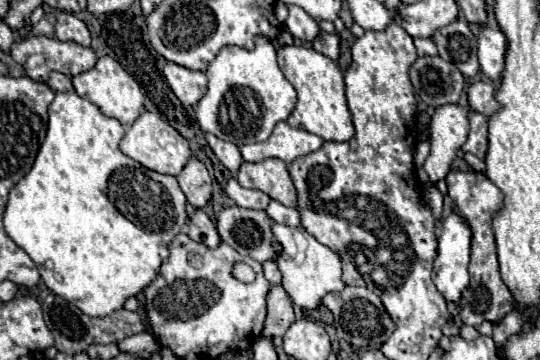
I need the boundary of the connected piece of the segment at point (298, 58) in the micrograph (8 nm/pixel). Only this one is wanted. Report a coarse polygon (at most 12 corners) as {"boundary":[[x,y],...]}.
{"boundary":[[278,48],[298,94],[286,122],[322,140],[354,126],[338,64],[314,48]]}

